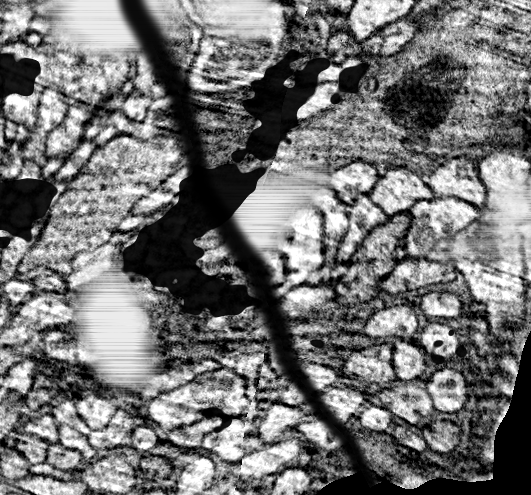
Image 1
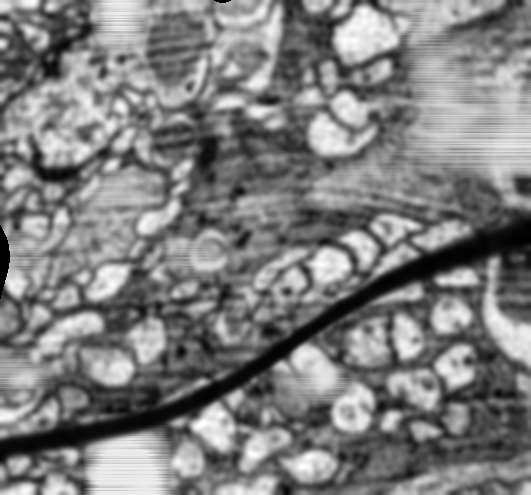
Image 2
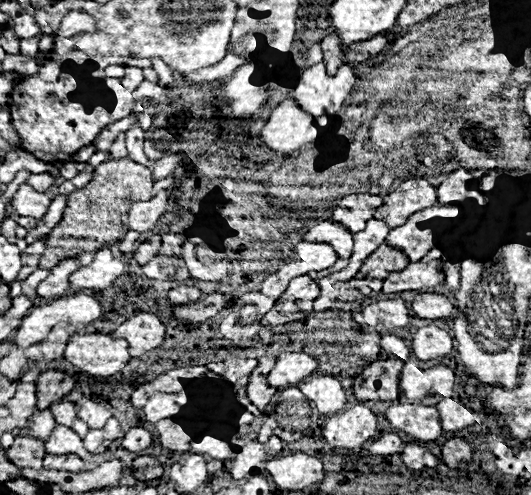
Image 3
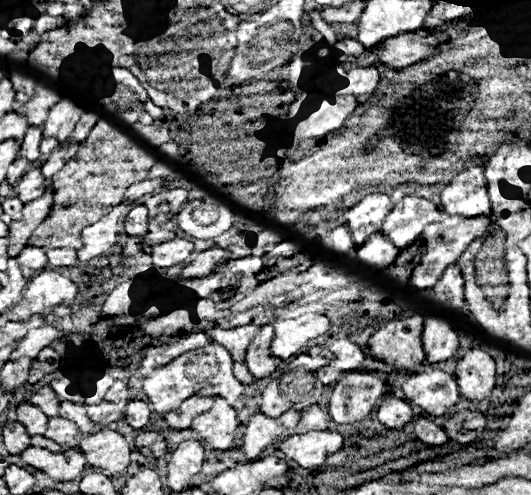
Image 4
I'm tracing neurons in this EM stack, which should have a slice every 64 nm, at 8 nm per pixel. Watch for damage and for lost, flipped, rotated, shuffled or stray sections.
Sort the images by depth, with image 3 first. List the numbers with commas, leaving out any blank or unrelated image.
3, 2, 1, 4

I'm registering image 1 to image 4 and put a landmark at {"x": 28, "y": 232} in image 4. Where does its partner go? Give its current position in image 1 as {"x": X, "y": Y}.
{"x": 20, "y": 256}

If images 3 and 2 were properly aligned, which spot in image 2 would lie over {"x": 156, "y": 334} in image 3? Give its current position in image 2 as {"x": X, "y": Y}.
{"x": 159, "y": 341}

